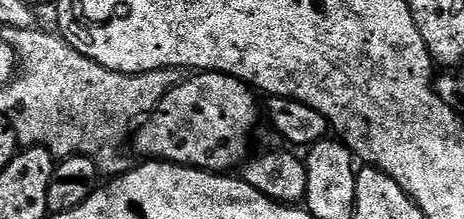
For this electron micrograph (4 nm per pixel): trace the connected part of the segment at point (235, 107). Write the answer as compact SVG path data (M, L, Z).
M197 72L186 78L189 78L186 82L184 79L172 86L156 110L136 127L131 146L142 154L142 159L173 162L177 166L193 166L197 170L210 170L213 174L232 171L232 166L240 167L251 154L249 133L257 122L258 95L245 82L226 74Z

